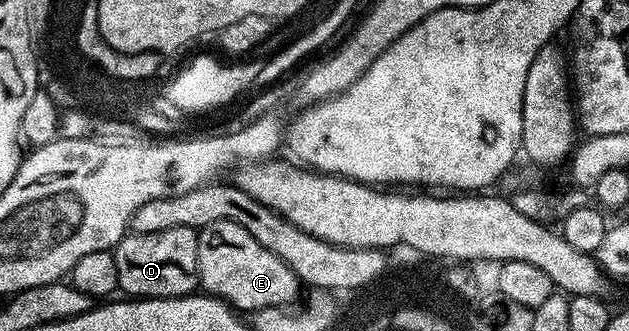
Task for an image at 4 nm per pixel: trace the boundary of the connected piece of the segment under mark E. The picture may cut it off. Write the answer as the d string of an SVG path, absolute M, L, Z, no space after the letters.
M210 222L197 231L196 237L199 287L207 295L220 297L225 304L231 304L244 314L257 312L259 308L266 306L288 306L301 295L302 285L294 270L290 270L290 266L286 266L286 262L282 262L278 254L266 250L262 242L258 242L246 229L238 226L238 222Z

